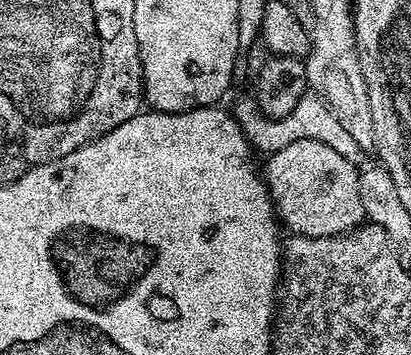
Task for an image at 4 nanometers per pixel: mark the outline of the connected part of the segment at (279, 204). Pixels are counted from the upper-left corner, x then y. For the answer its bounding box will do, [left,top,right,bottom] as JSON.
[263,139,365,237]

